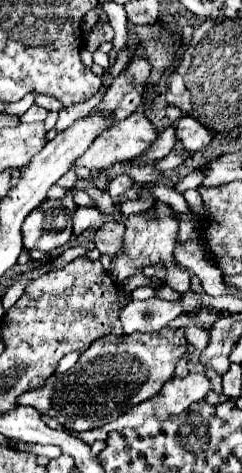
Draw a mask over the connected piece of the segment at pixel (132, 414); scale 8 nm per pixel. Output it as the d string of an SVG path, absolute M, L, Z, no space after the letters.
M189 374L187 378L177 378L177 376L175 376L175 378L171 378L171 380L161 388L159 394L155 394L151 400L145 400L143 404L137 404L137 406L125 410L117 420L111 420L111 422L107 422L105 426L99 426L99 428L93 428L93 430L87 430L87 432L71 432L71 434L73 434L75 438L87 442L87 444L93 444L95 440L103 440L103 442L105 442L111 432L123 430L123 428L137 428L137 426L141 426L149 416L155 416L155 418L159 418L159 420L165 420L165 418L169 418L169 416L181 414L181 412L185 412L193 402L199 402L209 390L211 390L211 382L209 382L209 378L207 378L205 374Z

